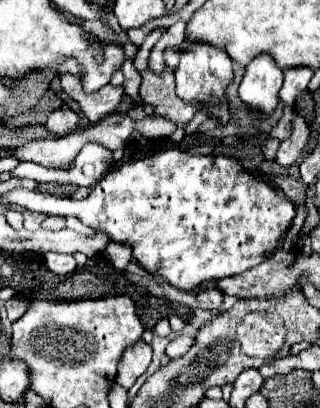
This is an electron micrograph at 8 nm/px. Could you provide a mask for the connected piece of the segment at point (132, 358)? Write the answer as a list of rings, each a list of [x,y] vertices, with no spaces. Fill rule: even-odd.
[[[138,341],[134,345],[130,345],[118,365],[118,375],[116,375],[116,383],[122,385],[124,389],[130,389],[134,385],[134,381],[148,369],[152,359],[152,347],[144,341]]]

